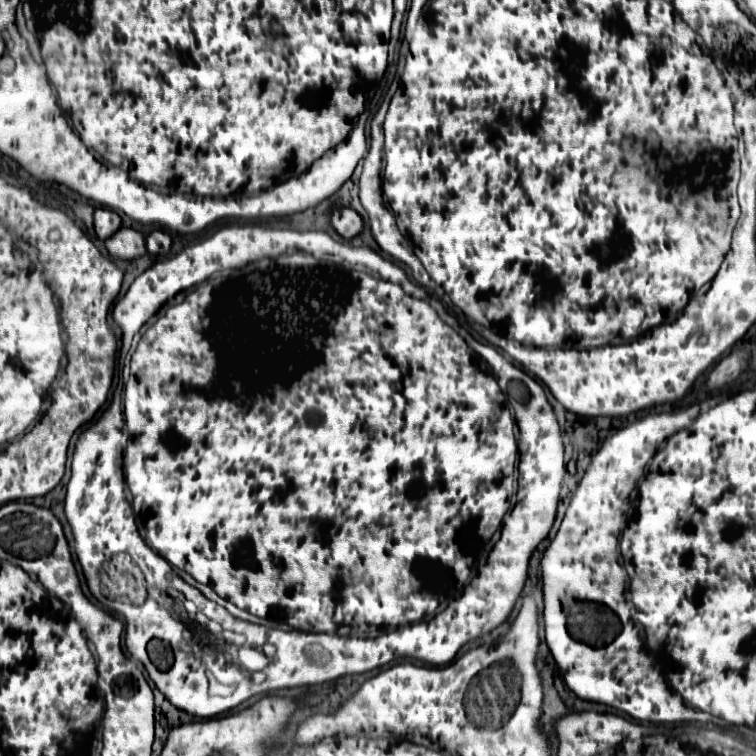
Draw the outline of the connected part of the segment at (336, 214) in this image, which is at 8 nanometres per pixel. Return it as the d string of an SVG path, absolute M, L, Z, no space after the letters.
M336 208L332 212L330 224L342 238L354 238L362 228L362 218L352 208Z

